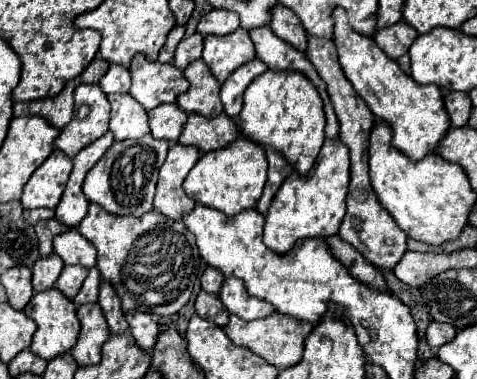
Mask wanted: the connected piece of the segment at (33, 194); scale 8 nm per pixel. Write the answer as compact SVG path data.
M53 150L49 158L31 174L23 188L23 208L55 208L61 200L71 172L71 158Z

